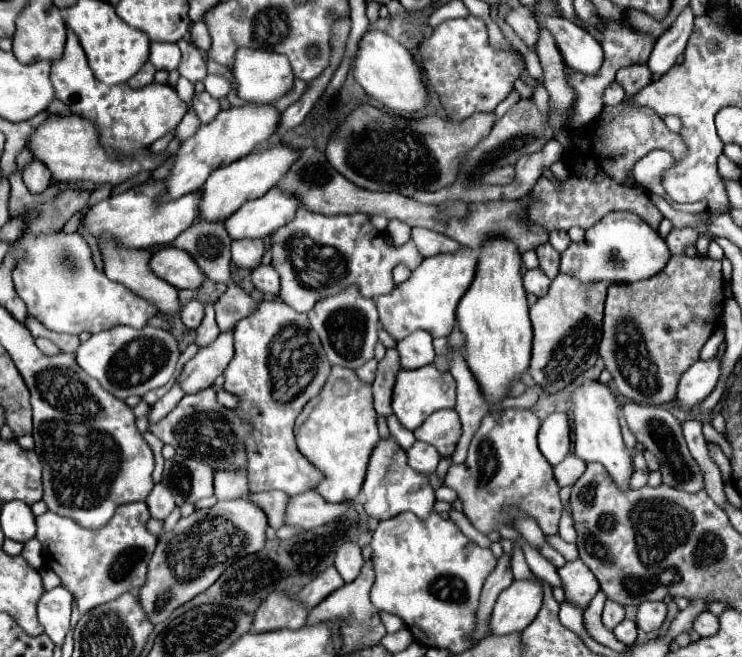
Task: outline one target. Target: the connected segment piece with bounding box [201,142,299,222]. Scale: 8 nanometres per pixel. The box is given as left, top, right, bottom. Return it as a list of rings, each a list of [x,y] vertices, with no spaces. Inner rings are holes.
[[[279,142],[275,146],[269,146],[259,152],[251,152],[237,162],[231,162],[229,166],[217,168],[205,182],[201,190],[201,218],[203,220],[223,220],[229,218],[233,212],[237,212],[247,200],[261,198],[261,194],[269,192],[279,184],[279,180],[285,176],[289,166],[299,158],[299,150]]]

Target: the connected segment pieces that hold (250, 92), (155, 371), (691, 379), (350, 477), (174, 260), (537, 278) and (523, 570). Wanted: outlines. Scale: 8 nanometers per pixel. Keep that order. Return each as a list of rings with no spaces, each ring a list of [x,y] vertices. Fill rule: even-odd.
[[[239,48],[235,54],[235,64],[233,64],[233,76],[239,84],[239,98],[247,102],[263,102],[263,104],[273,104],[285,94],[291,92],[295,76],[291,70],[291,64],[285,56],[275,54],[275,52],[261,52],[261,50],[251,50],[251,48]]]
[[[117,326],[93,334],[87,342],[75,352],[77,364],[113,396],[125,400],[129,396],[143,396],[153,388],[159,388],[169,382],[179,360],[179,348],[173,334],[161,328],[145,326],[141,330],[129,326]]]
[[[711,358],[707,362],[695,362],[689,370],[683,372],[677,386],[677,406],[683,410],[691,410],[701,404],[715,388],[721,374],[719,358]]]
[[[333,366],[319,396],[311,398],[295,422],[297,450],[317,468],[323,478],[315,492],[327,502],[351,502],[361,492],[369,456],[379,442],[371,386],[363,384],[349,368]]]
[[[165,248],[153,254],[151,270],[175,288],[199,288],[205,280],[205,272],[197,266],[189,252],[179,248]]]
[[[535,268],[535,270],[527,270],[523,274],[523,284],[525,284],[527,292],[531,292],[535,296],[545,296],[547,290],[549,290],[551,280],[539,268]]]
[[[515,544],[515,552],[513,552],[513,558],[511,558],[511,570],[513,570],[515,580],[535,580],[535,574],[529,570],[519,544]]]

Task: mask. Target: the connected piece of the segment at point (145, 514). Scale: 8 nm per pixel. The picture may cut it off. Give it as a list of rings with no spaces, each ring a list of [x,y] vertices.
[[[145,502],[119,506],[113,518],[101,530],[85,530],[71,518],[53,512],[37,516],[35,538],[43,544],[43,554],[47,554],[45,564],[61,578],[63,588],[73,594],[79,614],[85,614],[95,606],[143,586],[147,562],[151,560],[157,546],[157,536],[147,530],[149,518],[151,516]]]

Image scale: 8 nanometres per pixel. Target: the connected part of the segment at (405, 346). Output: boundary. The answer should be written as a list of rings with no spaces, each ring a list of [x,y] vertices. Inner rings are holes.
[[[417,330],[409,334],[409,338],[403,338],[397,342],[397,350],[401,356],[401,368],[405,370],[415,370],[419,366],[425,366],[433,362],[435,350],[431,344],[431,334],[425,334],[425,330]]]

